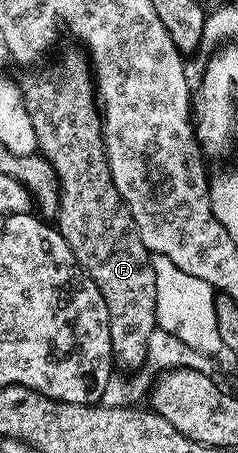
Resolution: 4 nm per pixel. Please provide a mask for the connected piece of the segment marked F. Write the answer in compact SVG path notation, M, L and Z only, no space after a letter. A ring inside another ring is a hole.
M71 52L59 65L55 68L52 76L47 76L44 80L23 80L21 87L23 89L23 101L29 110L29 118L33 118L33 130L37 130L37 138L39 139L39 152L47 157L47 160L53 166L53 170L59 175L59 215L57 217L57 227L59 233L65 238L65 242L69 246L69 250L73 250L73 254L77 258L77 262L87 272L89 279L97 286L97 290L101 290L101 298L105 298L105 306L109 310L109 334L111 335L111 358L116 369L122 370L124 373L134 373L137 368L146 362L147 343L149 336L157 327L155 321L155 307L159 304L159 284L155 281L155 268L151 265L153 261L152 253L147 251L145 242L141 242L141 234L135 225L133 214L127 208L127 203L121 198L121 194L117 190L117 186L113 186L111 181L111 171L109 170L109 162L107 161L107 151L103 149L103 121L101 119L101 108L97 103L97 89L93 79L93 68L87 60L79 52Z

